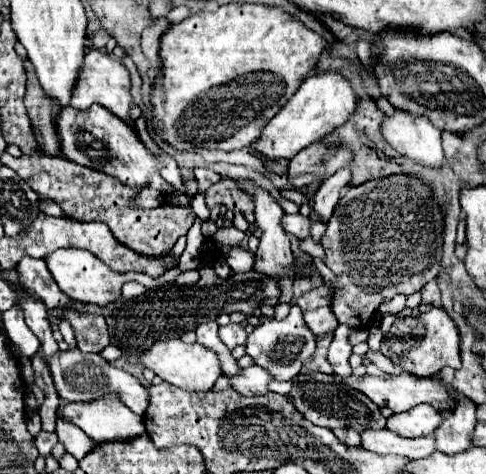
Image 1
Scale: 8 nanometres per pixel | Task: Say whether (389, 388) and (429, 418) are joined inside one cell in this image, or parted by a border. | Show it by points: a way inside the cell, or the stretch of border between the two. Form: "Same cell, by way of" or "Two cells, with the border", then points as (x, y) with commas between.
Two cells, with the border (393, 413), (402, 413), (417, 405), (429, 404), (444, 414)

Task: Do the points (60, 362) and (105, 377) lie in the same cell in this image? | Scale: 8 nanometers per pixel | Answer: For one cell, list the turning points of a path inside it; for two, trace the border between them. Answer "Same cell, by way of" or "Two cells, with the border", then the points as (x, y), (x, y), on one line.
Same cell, by way of (83, 369)

